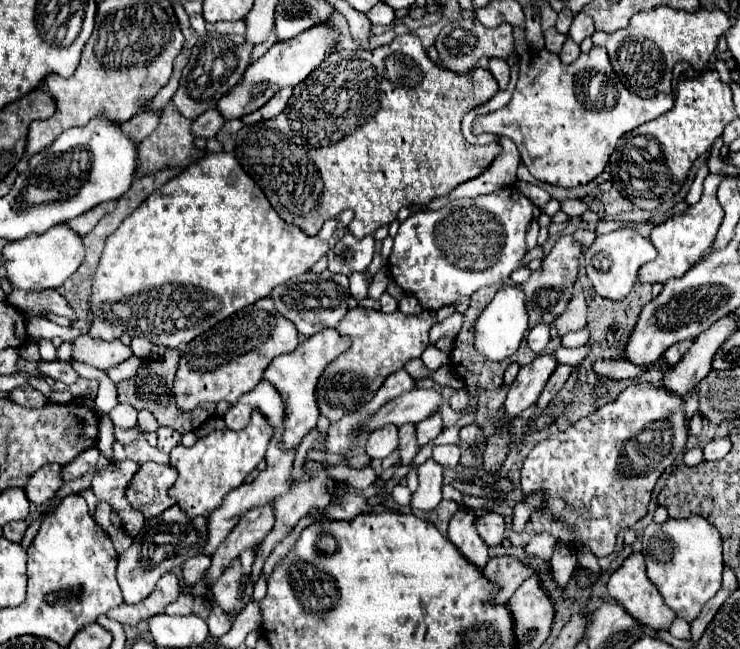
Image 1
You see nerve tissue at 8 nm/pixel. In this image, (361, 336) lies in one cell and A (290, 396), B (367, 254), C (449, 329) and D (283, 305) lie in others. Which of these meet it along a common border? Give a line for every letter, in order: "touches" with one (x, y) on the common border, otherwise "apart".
A: touches (329, 364)
B: apart
C: touches (429, 332)
D: touches (342, 317)

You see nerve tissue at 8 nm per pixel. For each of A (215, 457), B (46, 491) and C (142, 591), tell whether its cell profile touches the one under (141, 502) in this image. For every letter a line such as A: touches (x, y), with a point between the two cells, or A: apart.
A: touches (173, 484)
B: apart
C: touches (161, 513)

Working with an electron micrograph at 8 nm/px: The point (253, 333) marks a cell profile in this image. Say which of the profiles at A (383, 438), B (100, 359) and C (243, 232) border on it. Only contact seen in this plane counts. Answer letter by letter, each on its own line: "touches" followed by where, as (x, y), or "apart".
A: apart
B: apart
C: touches (224, 319)

